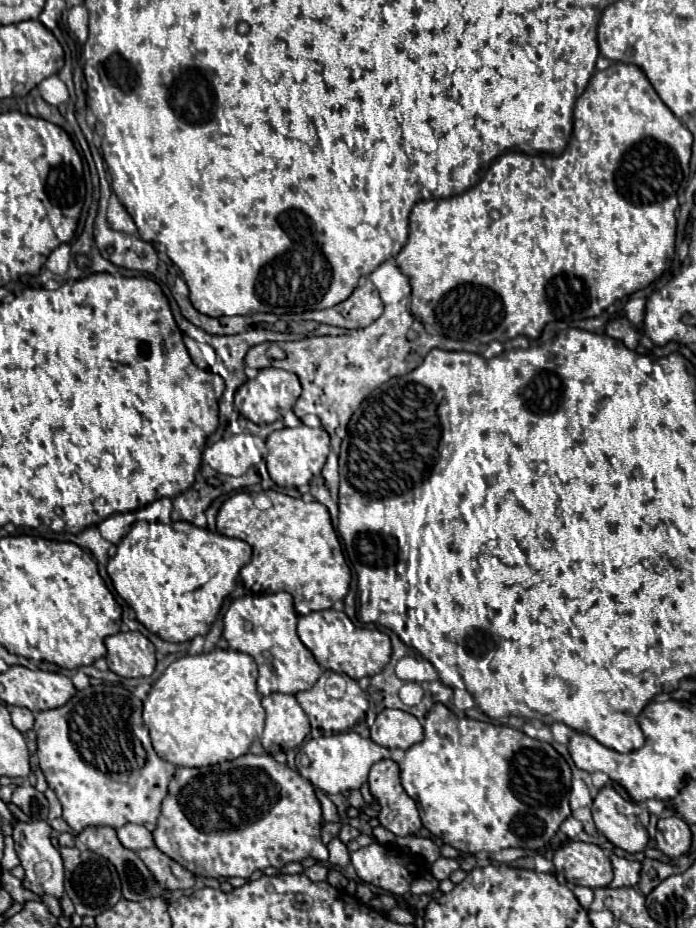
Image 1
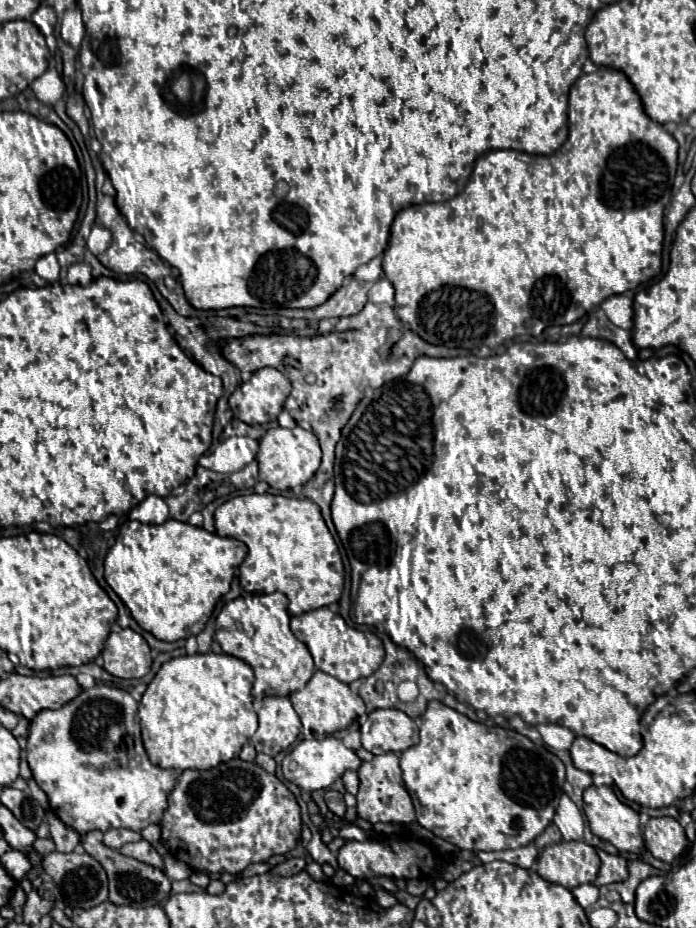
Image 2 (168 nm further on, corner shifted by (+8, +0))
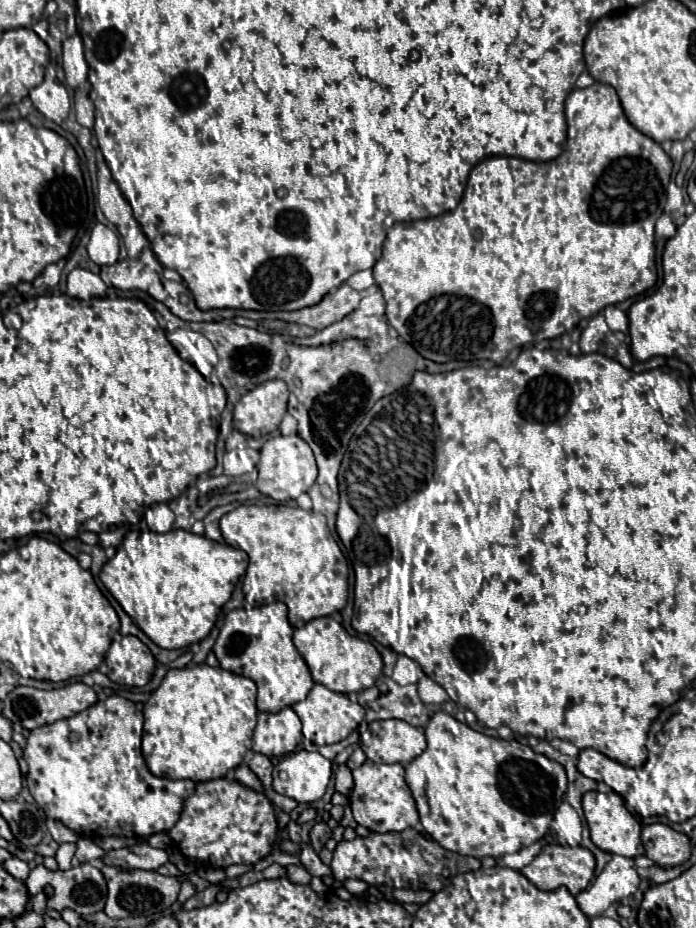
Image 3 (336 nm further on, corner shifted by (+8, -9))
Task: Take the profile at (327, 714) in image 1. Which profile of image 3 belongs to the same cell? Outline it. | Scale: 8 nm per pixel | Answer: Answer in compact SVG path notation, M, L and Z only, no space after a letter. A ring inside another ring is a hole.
M316 683L308 697L304 701L298 701L294 707L294 713L302 721L302 733L308 741L314 745L332 745L342 739L346 739L362 721L364 721L364 709L358 703L352 703L346 695L326 689L324 685Z

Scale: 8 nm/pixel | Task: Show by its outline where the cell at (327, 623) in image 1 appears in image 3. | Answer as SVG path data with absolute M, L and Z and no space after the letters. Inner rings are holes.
M332 617L312 619L304 627L296 629L294 645L304 657L304 661L308 663L312 679L338 693L352 693L352 691L362 691L372 687L384 667L380 653L372 643L348 635L346 629L340 623L336 623Z

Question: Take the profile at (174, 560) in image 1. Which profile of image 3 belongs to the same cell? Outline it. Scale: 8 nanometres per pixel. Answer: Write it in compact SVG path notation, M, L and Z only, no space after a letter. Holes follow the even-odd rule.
M134 529L126 533L122 545L118 547L114 559L110 559L102 571L100 581L112 593L112 597L122 605L130 619L162 649L180 649L202 641L222 609L230 599L236 581L246 573L248 555L242 549L230 547L226 543L210 541L202 535L194 535L184 529L172 529L168 533L140 531Z

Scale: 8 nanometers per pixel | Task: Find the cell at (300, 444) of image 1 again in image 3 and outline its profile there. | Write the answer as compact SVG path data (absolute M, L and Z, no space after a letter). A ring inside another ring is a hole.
M278 435L274 439L268 439L264 447L260 449L260 461L258 461L258 481L256 487L262 495L272 497L274 501L286 501L286 499L296 499L298 495L306 493L318 475L316 459L310 449L310 445L298 437L298 435Z

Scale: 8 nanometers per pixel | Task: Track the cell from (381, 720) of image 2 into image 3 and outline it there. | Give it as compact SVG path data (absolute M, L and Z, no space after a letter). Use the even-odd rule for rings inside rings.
M400 719L372 721L360 735L360 749L370 761L408 765L426 749L424 731Z

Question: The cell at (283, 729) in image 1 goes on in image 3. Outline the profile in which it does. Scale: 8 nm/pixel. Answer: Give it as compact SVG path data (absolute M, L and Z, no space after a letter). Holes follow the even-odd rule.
M290 707L276 713L258 713L252 745L256 753L262 753L266 757L284 757L292 753L300 741L302 723Z

